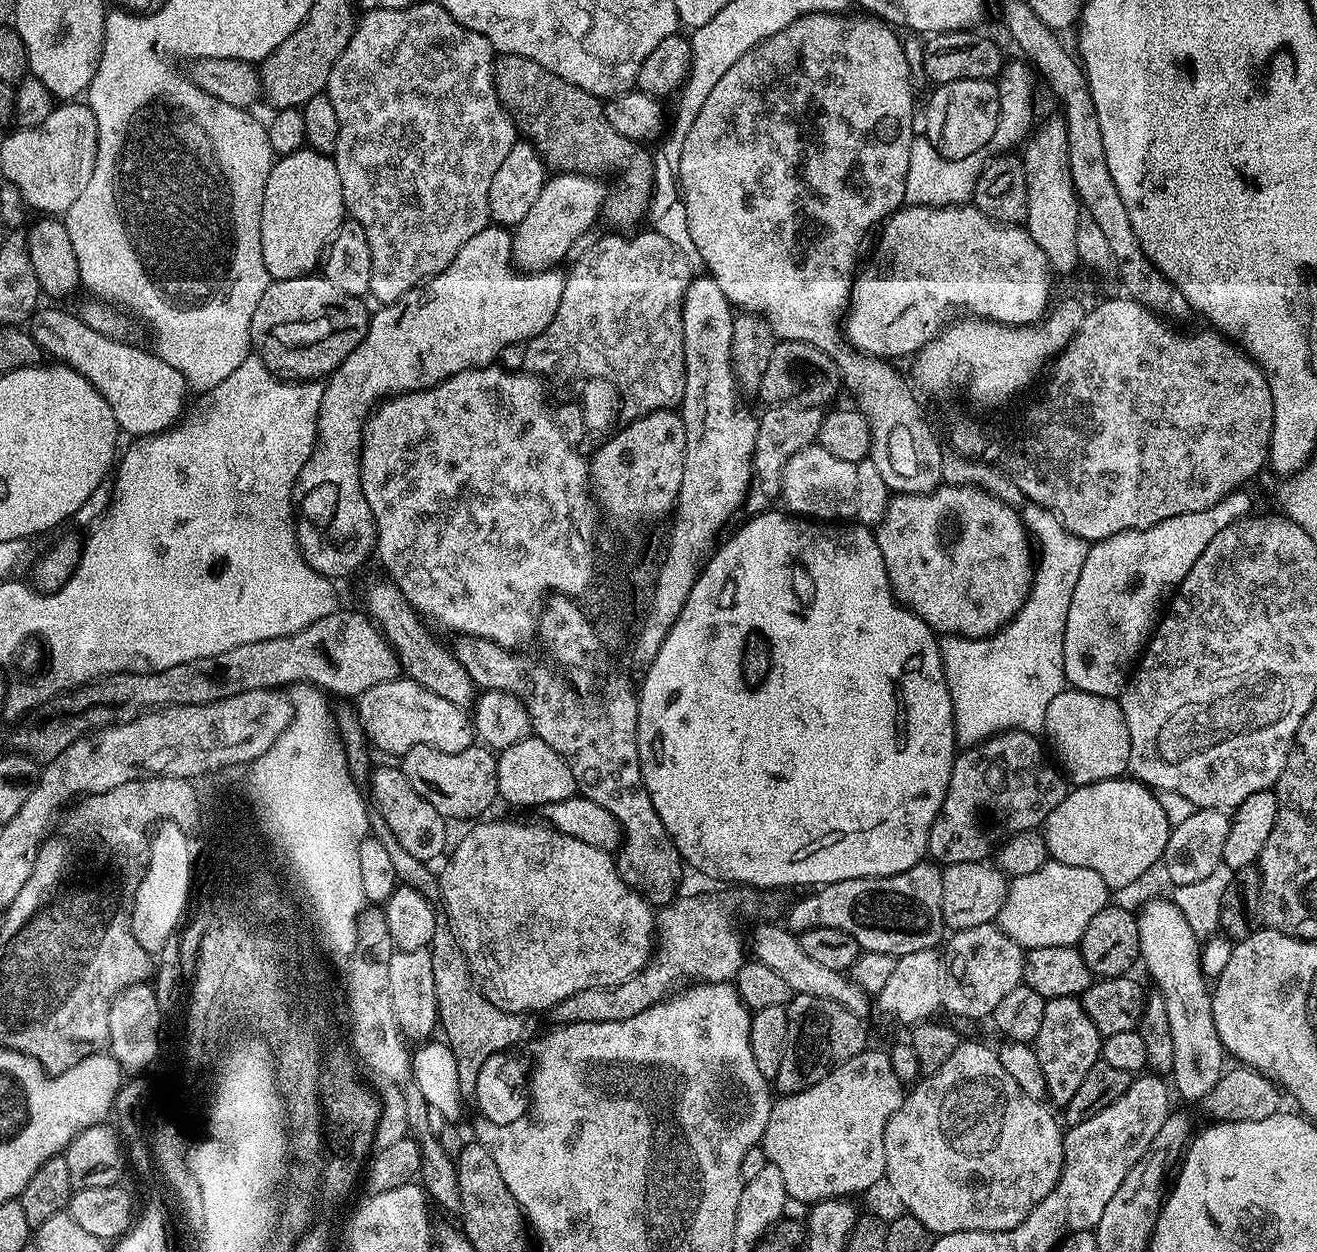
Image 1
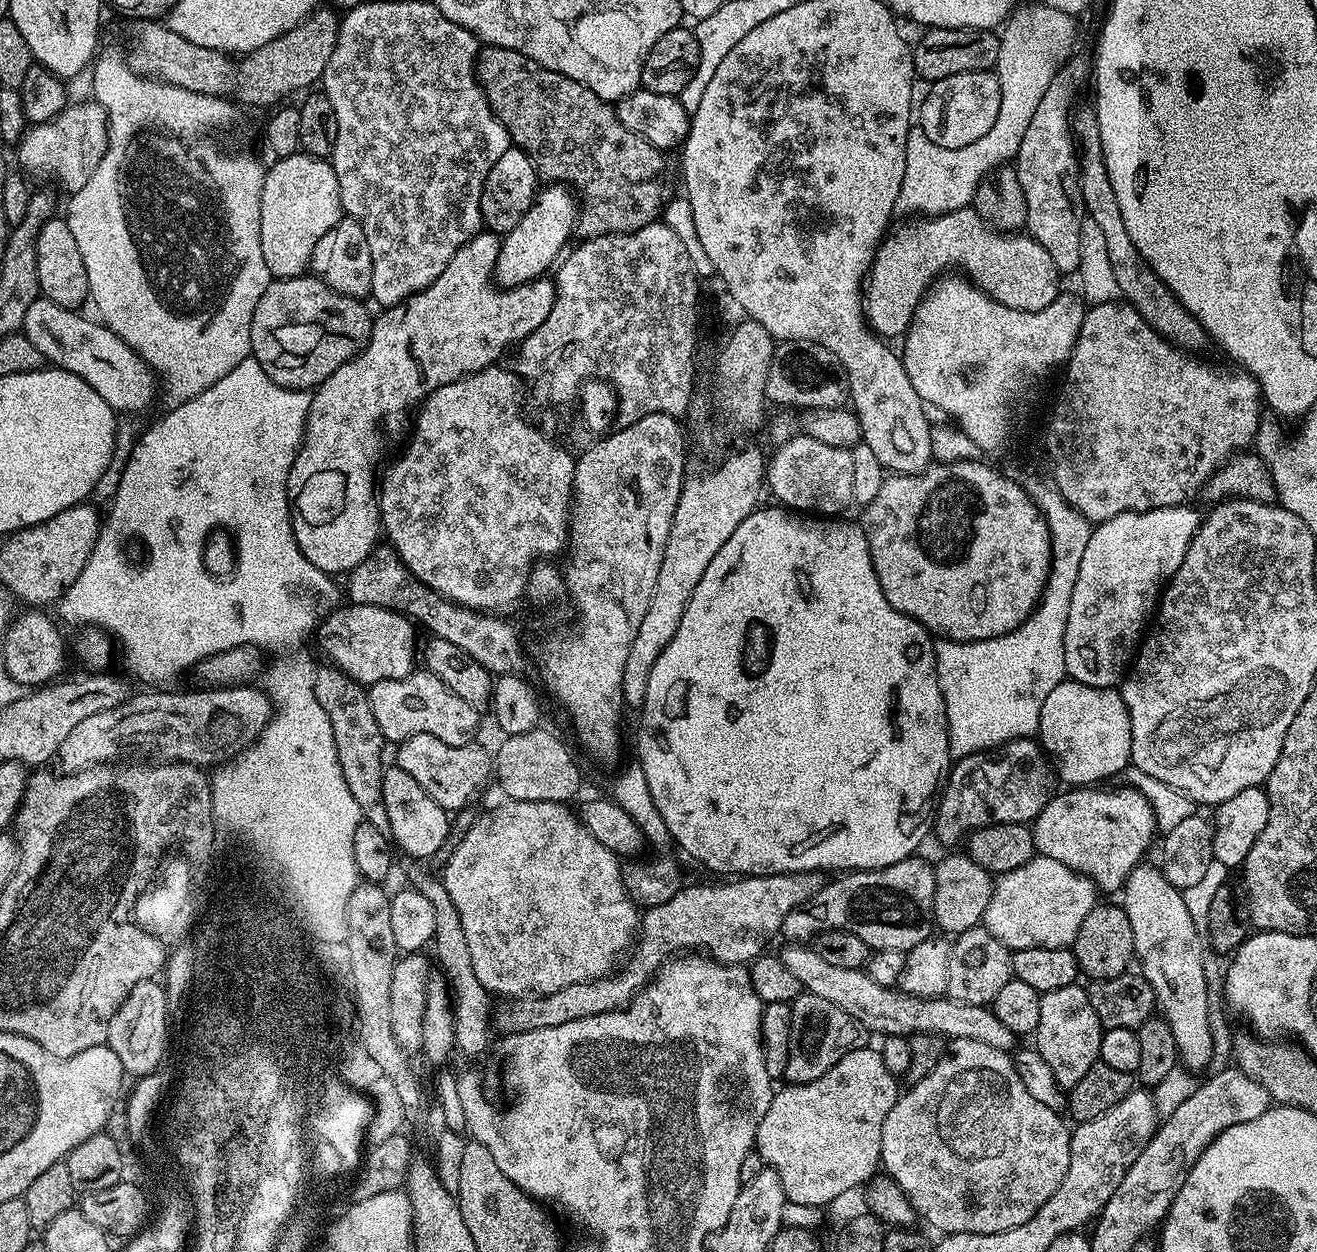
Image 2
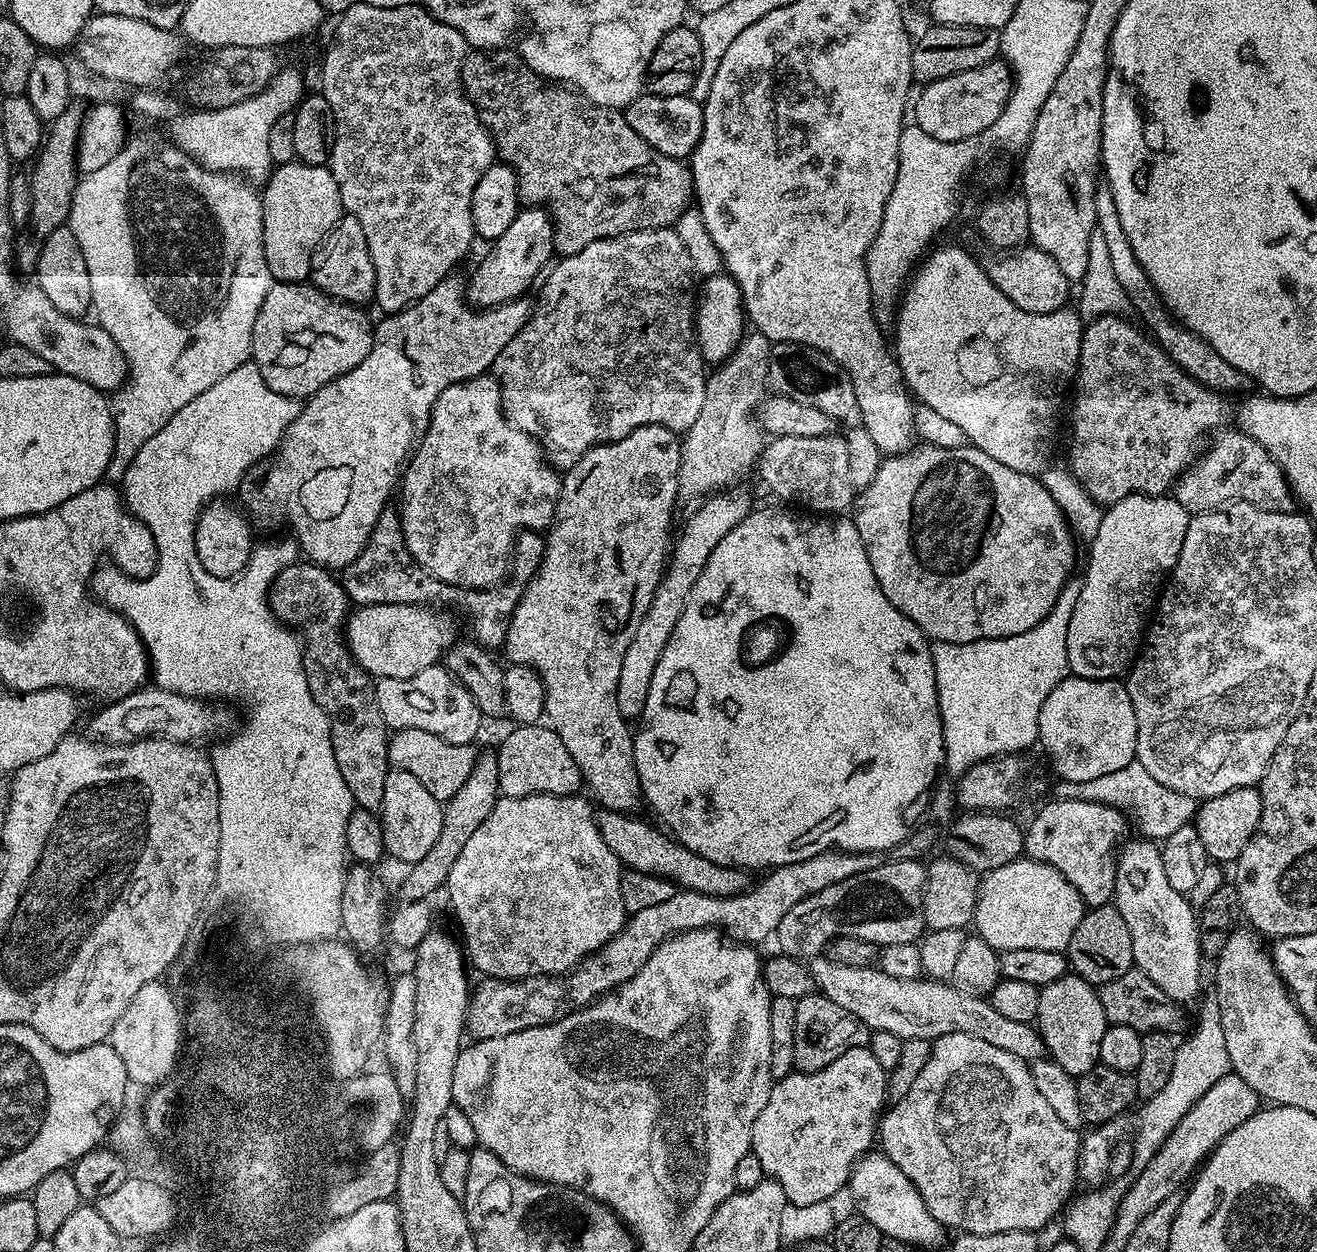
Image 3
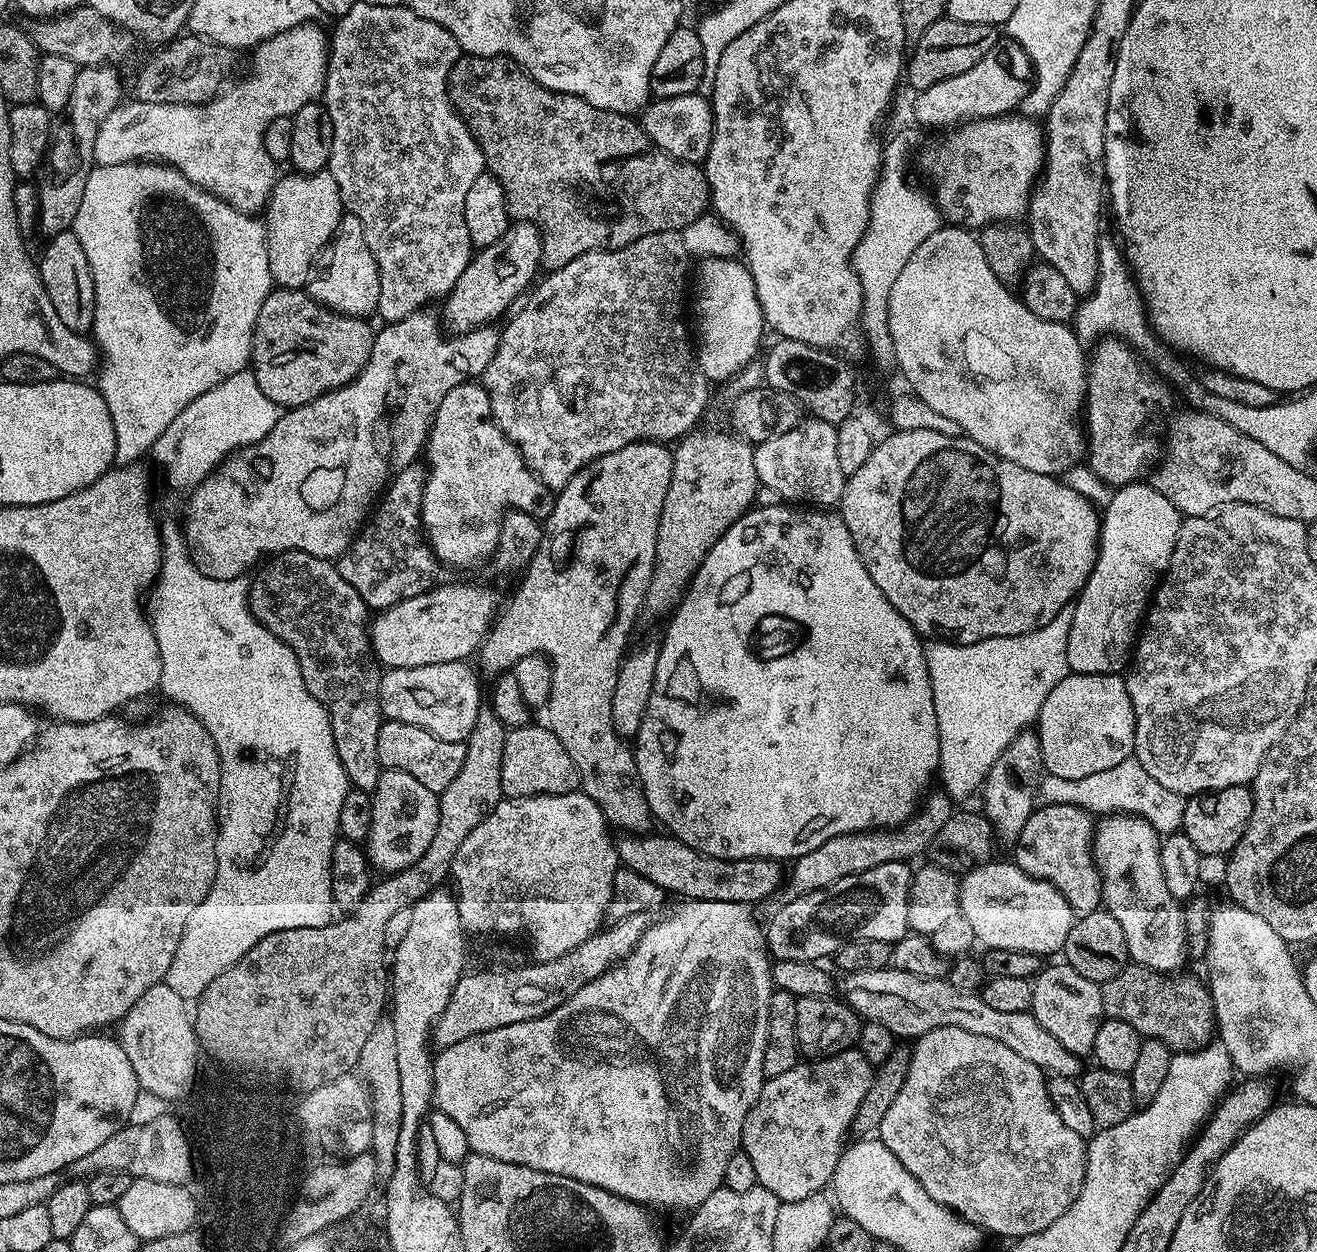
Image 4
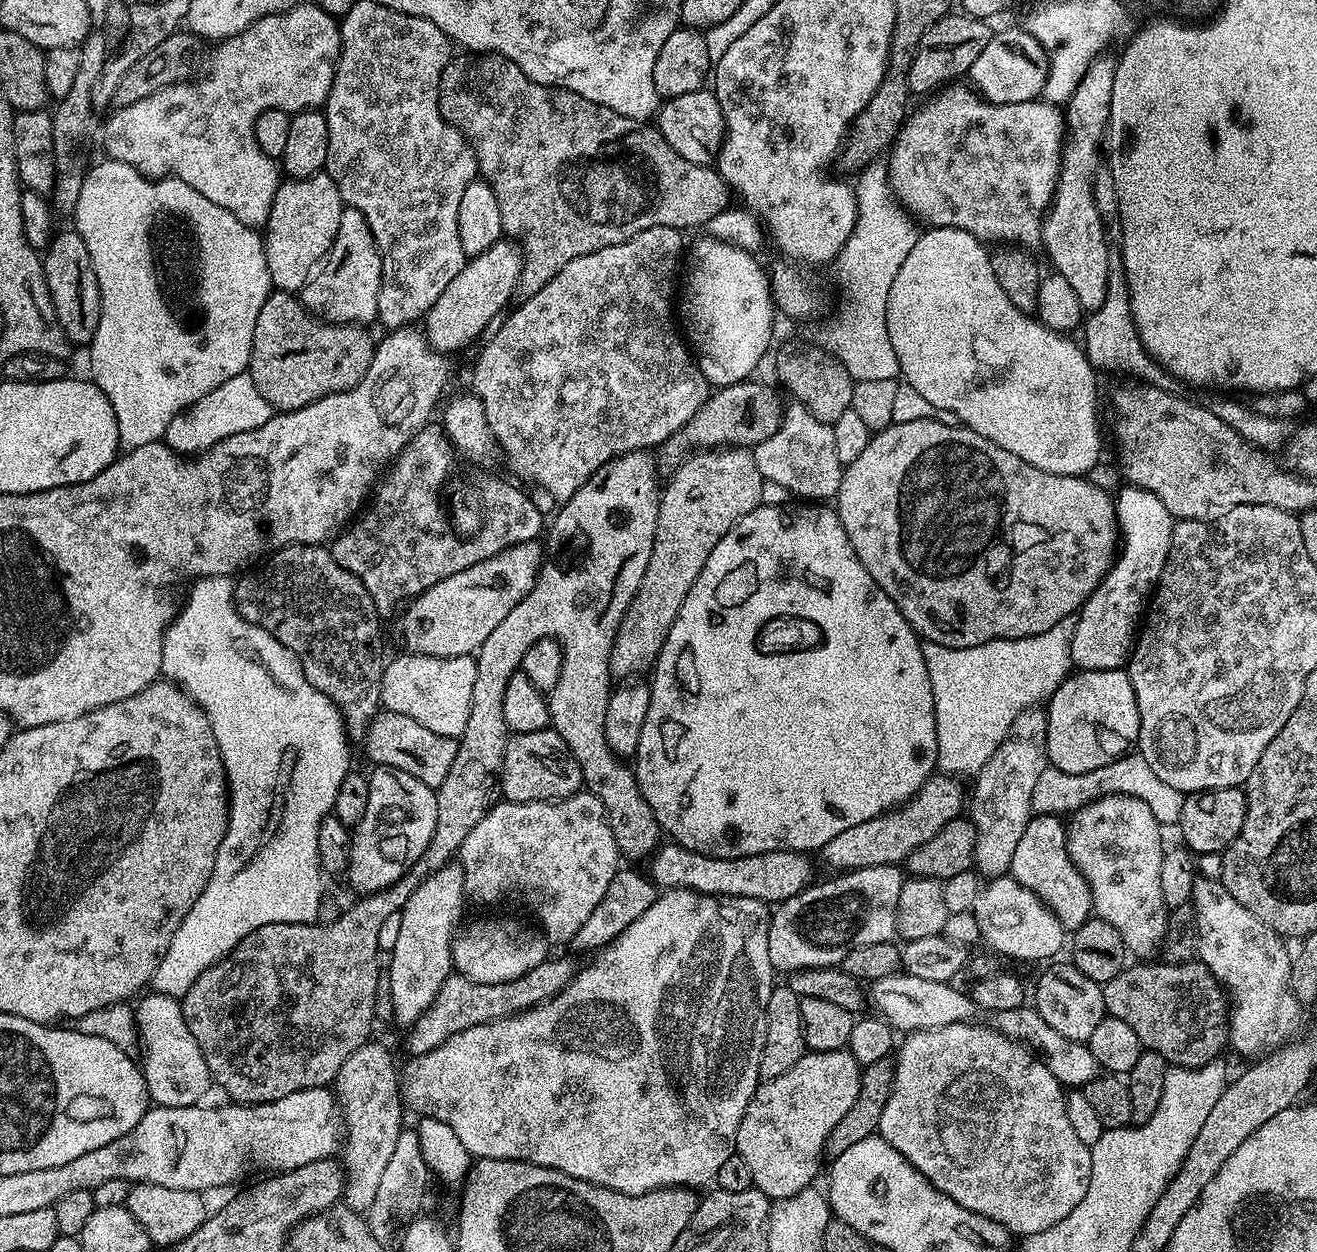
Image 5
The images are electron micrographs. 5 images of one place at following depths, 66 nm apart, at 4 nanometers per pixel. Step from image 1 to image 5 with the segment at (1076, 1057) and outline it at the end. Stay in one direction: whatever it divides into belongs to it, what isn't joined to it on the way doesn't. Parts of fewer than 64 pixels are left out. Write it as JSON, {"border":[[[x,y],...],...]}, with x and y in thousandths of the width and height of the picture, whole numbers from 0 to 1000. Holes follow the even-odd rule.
{"border":[[[812,768],[799,770],[787,781],[785,804],[789,812],[794,813],[795,818],[803,823],[803,826],[824,832],[828,829],[828,826],[831,826],[834,816],[837,816],[840,811],[838,788],[825,781],[825,778],[822,778],[822,775],[819,775]]]}

